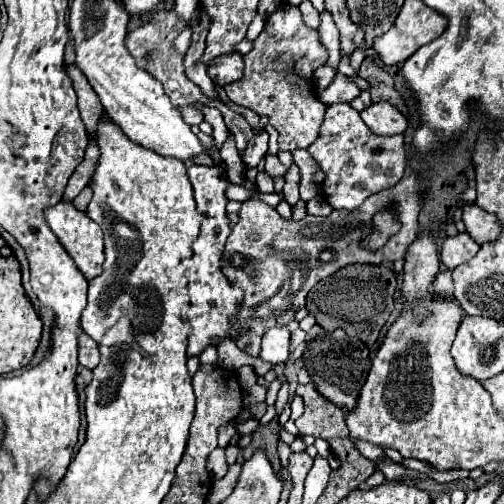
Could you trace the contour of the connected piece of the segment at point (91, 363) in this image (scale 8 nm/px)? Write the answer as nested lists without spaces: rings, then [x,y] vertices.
[[[80,332],[80,336],[78,336],[78,362],[80,362],[80,366],[92,370],[98,366],[98,360],[100,360],[98,344],[90,336]]]

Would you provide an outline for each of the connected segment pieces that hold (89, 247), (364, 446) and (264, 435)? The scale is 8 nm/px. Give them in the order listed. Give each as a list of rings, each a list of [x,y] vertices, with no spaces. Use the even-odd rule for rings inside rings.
[[[60,202],[52,208],[48,208],[46,212],[46,220],[52,228],[52,232],[56,234],[56,238],[60,240],[60,244],[66,248],[66,252],[76,260],[76,266],[80,268],[80,272],[92,280],[102,272],[102,264],[104,264],[104,242],[102,242],[102,228],[94,222],[90,222],[86,218],[84,212],[78,212],[72,202]]]
[[[362,440],[356,444],[356,448],[358,448],[366,458],[370,458],[374,464],[384,456],[384,450],[382,450],[380,446],[370,446],[368,442],[362,442]]]
[[[272,420],[270,424],[266,426],[258,426],[258,430],[252,434],[252,442],[244,448],[244,460],[250,460],[254,450],[264,450],[274,472],[278,474],[280,470],[280,458],[278,458],[278,452],[276,452],[276,444],[278,444],[278,436],[276,436],[276,428],[278,428],[278,422]]]

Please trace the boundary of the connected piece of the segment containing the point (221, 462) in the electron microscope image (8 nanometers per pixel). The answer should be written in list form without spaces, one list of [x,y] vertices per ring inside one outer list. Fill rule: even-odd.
[[[216,448],[210,454],[210,458],[208,458],[208,472],[210,472],[212,480],[220,480],[228,472],[228,464],[226,464],[226,458],[224,458],[224,448]]]

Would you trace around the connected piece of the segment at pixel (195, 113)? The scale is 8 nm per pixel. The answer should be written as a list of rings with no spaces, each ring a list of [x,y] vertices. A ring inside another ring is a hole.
[[[192,106],[178,107],[178,110],[180,110],[180,114],[182,114],[184,122],[186,122],[186,124],[190,124],[190,126],[199,125],[204,121],[203,114]]]

